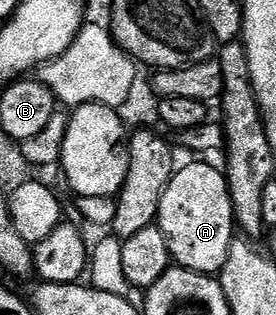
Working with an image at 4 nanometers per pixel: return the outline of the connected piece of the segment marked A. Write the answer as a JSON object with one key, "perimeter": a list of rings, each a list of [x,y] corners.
{"perimeter":[[[190,160],[187,166],[179,165],[175,169],[170,182],[164,188],[164,196],[160,196],[160,212],[157,228],[164,232],[164,240],[170,249],[171,259],[185,270],[195,270],[198,274],[217,275],[228,260],[228,248],[236,237],[234,221],[234,205],[230,199],[230,189],[226,183],[226,175],[221,169],[209,166],[206,160]]]}

